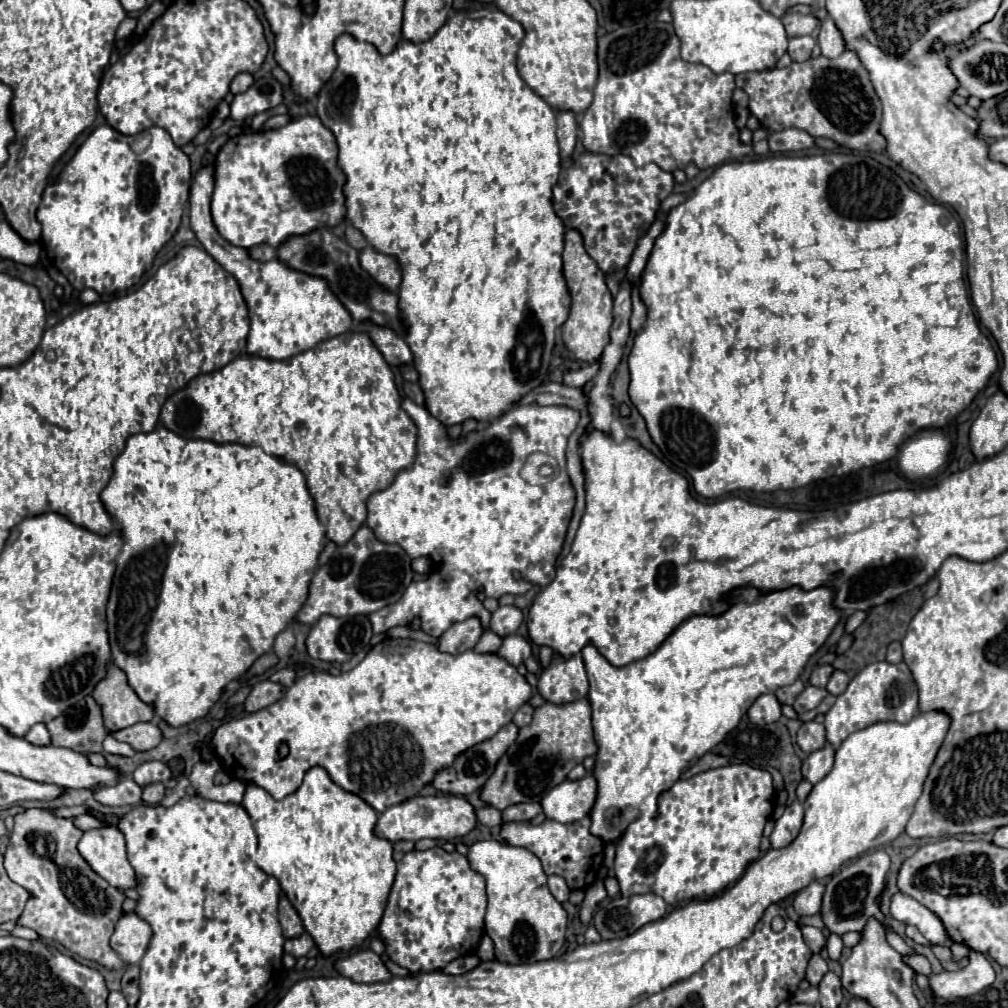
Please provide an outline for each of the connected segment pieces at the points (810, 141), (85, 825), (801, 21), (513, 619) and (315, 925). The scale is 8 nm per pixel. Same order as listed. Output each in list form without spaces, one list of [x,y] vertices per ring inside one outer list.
[[[784,129],[778,133],[770,133],[768,143],[772,153],[786,153],[786,151],[800,151],[814,147],[814,137],[800,129]]]
[[[83,814],[77,816],[74,820],[74,823],[76,827],[82,829],[82,831],[106,827],[106,825],[101,823],[97,818],[89,814]]]
[[[786,13],[782,17],[784,29],[788,33],[788,37],[798,37],[798,35],[810,35],[814,31],[816,25],[820,25],[820,21],[812,15],[802,15],[802,13]]]
[[[514,605],[508,607],[498,607],[492,613],[492,621],[490,621],[490,631],[494,631],[500,637],[508,637],[512,633],[516,633],[516,629],[522,623],[522,611]]]
[[[312,767],[304,777],[302,787],[282,801],[274,801],[262,787],[248,785],[242,807],[248,811],[258,835],[258,867],[278,879],[320,953],[330,957],[334,953],[348,953],[362,947],[382,921],[396,875],[392,843],[376,837],[372,831],[378,819],[376,811],[358,795],[338,787],[322,767]]]

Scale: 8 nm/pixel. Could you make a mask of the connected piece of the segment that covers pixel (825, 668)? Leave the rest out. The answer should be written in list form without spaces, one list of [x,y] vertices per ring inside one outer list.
[[[820,665],[820,667],[816,667],[816,669],[812,671],[812,675],[810,675],[810,683],[816,685],[816,687],[826,687],[832,671],[834,671],[832,665]]]

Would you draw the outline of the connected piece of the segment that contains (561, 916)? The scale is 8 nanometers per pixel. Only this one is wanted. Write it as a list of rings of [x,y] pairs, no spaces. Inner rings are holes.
[[[478,841],[470,847],[468,861],[486,879],[486,933],[494,941],[496,959],[518,965],[556,957],[566,941],[568,913],[550,893],[540,859],[522,847]]]

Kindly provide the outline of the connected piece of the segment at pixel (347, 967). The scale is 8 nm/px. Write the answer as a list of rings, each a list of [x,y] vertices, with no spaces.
[[[370,949],[358,951],[346,959],[340,959],[336,963],[336,969],[344,977],[348,977],[356,983],[376,983],[376,981],[390,981],[392,979],[392,973],[388,971],[388,967],[380,959],[380,955],[376,955]]]

